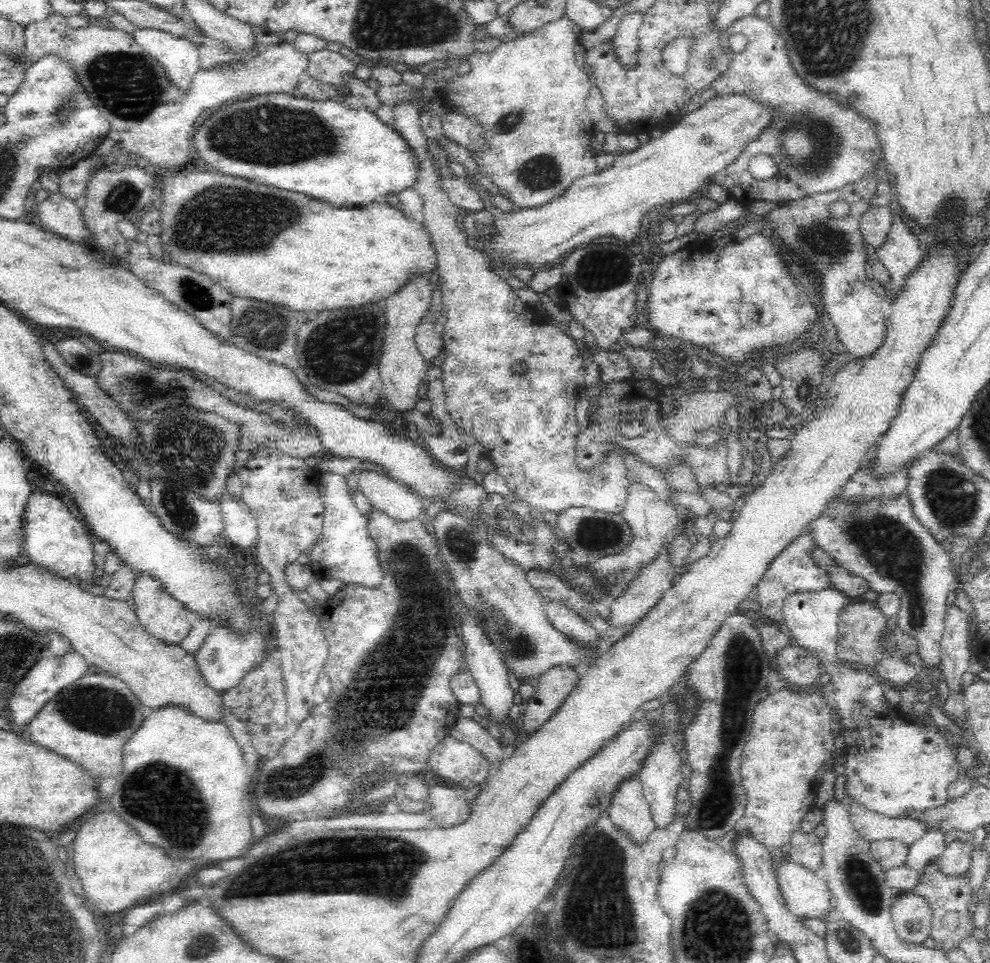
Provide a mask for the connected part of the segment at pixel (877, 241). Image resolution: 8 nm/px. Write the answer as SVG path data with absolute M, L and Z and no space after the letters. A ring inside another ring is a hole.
M889 205L873 207L870 206L861 216L859 229L863 234L864 240L872 244L876 249L880 248L886 240L886 234L892 224L892 209Z

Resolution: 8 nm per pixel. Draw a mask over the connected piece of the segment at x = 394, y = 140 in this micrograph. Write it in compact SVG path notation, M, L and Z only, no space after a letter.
M289 93L252 96L250 100L236 102L232 106L224 106L220 110L215 108L210 116L198 126L190 142L196 148L198 156L218 173L233 176L237 179L254 180L258 184L270 184L270 186L283 191L295 192L304 196L310 196L314 200L328 202L328 204L336 206L336 208L356 208L364 206L364 204L374 203L380 200L384 194L388 194L388 192L400 192L407 187L412 187L414 176L416 176L416 159L412 157L410 149L406 147L406 143L398 137L398 134L390 126L382 123L376 115L366 111L366 109L352 109L342 105L340 100L315 101L308 97Z

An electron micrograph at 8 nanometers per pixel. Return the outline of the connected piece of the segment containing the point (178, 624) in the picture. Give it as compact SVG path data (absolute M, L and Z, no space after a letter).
M145 570L137 573L131 595L132 602L138 606L136 615L142 628L152 636L157 636L170 644L173 642L178 645L180 638L184 638L184 634L190 628L189 622L194 612L175 596L172 596L172 593L167 590L166 585L157 576Z

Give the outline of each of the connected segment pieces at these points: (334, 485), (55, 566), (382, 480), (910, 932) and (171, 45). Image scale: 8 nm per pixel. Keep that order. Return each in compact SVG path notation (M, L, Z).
M338 474L322 475L319 486L322 501L322 528L318 540L308 549L311 569L318 580L336 578L345 584L356 583L362 587L376 588L383 579L379 563L377 542L372 538L368 521L360 515L353 497Z
M32 493L30 495L26 515L25 552L36 564L47 566L58 572L60 576L76 576L90 582L96 566L94 542L96 540L88 523L80 520L70 512L70 508L51 493Z
M365 471L359 474L358 490L377 511L382 511L398 522L425 520L426 504L422 497L410 493L404 485L393 482L381 474Z
M904 893L893 900L890 914L900 941L920 946L931 936L934 909L925 896Z
M136 28L133 37L144 50L164 65L169 76L180 86L188 86L198 70L198 47L186 38L177 37L162 28Z

